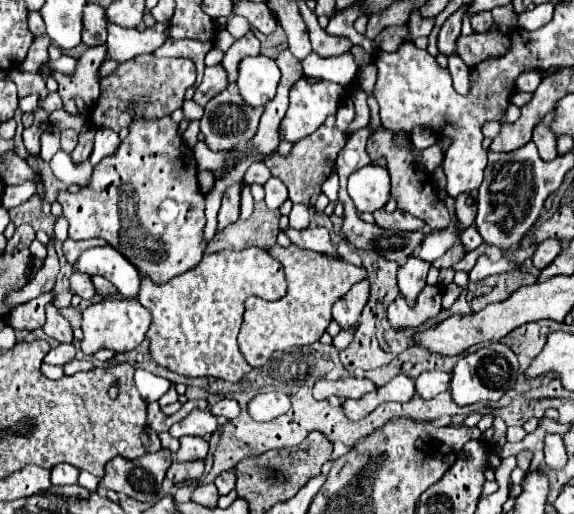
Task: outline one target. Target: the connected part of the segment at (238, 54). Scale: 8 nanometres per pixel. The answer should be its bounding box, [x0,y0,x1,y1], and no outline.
[222,31,260,83]

